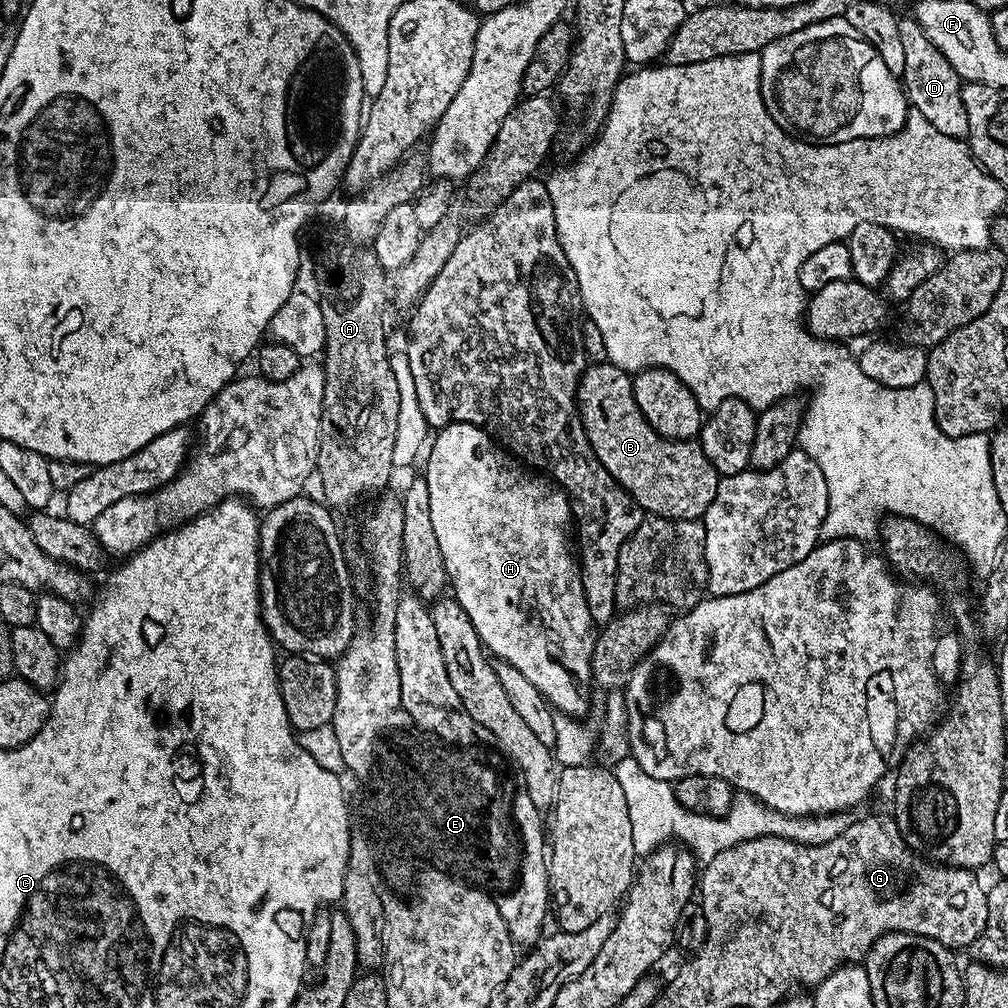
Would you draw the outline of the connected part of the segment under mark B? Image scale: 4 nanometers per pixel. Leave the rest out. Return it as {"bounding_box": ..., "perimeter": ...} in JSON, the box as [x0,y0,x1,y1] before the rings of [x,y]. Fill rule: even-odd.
{"bounding_box":[576,362,722,520],"perimeter":[[[611,362],[605,364],[589,363],[587,367],[585,367],[583,374],[580,376],[580,385],[576,388],[576,403],[580,409],[580,420],[583,422],[584,429],[586,430],[586,438],[590,442],[590,446],[594,450],[598,462],[602,462],[604,469],[632,495],[632,501],[645,513],[654,516],[665,516],[668,520],[700,520],[706,514],[710,502],[714,502],[722,477],[719,472],[714,470],[714,466],[710,466],[710,462],[704,457],[704,452],[695,439],[668,440],[664,436],[658,435],[656,431],[648,425],[646,418],[642,414],[642,410],[638,410],[638,402],[634,398],[632,381],[633,377],[629,375],[629,373],[623,372],[617,364]]]}

